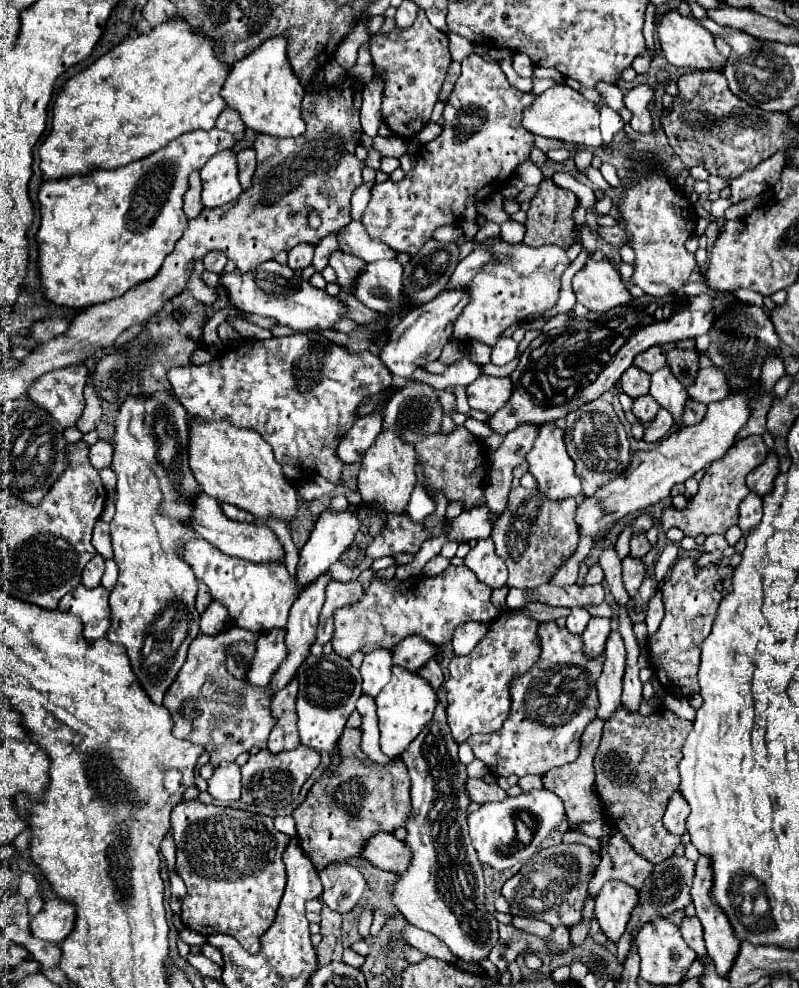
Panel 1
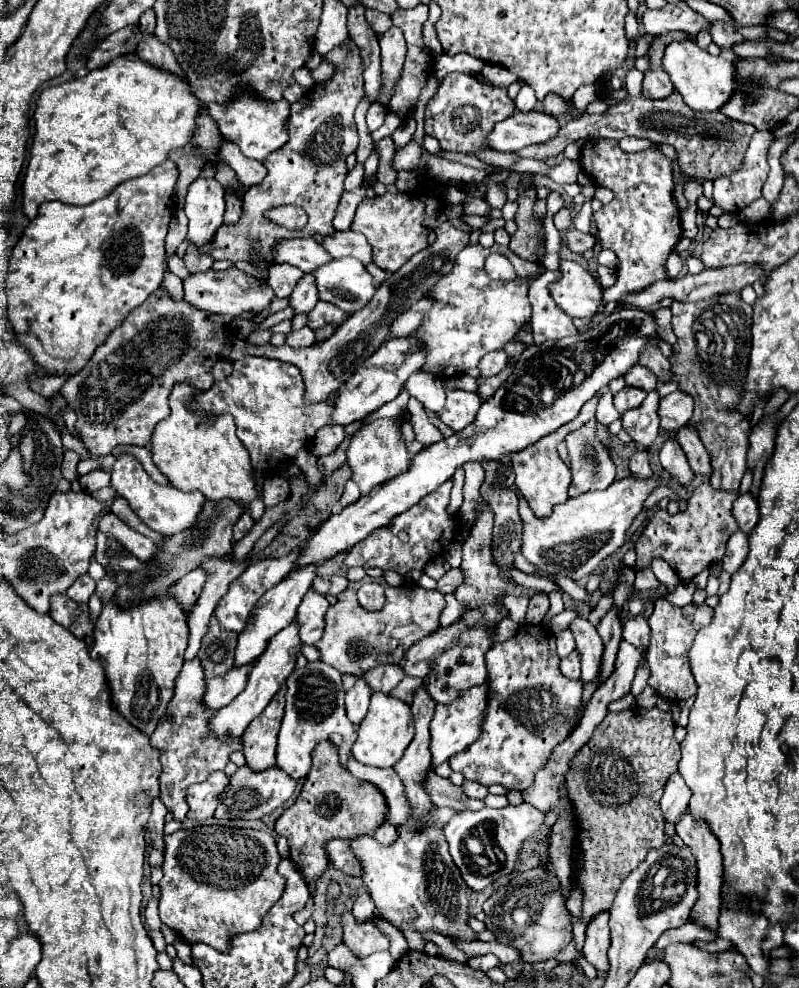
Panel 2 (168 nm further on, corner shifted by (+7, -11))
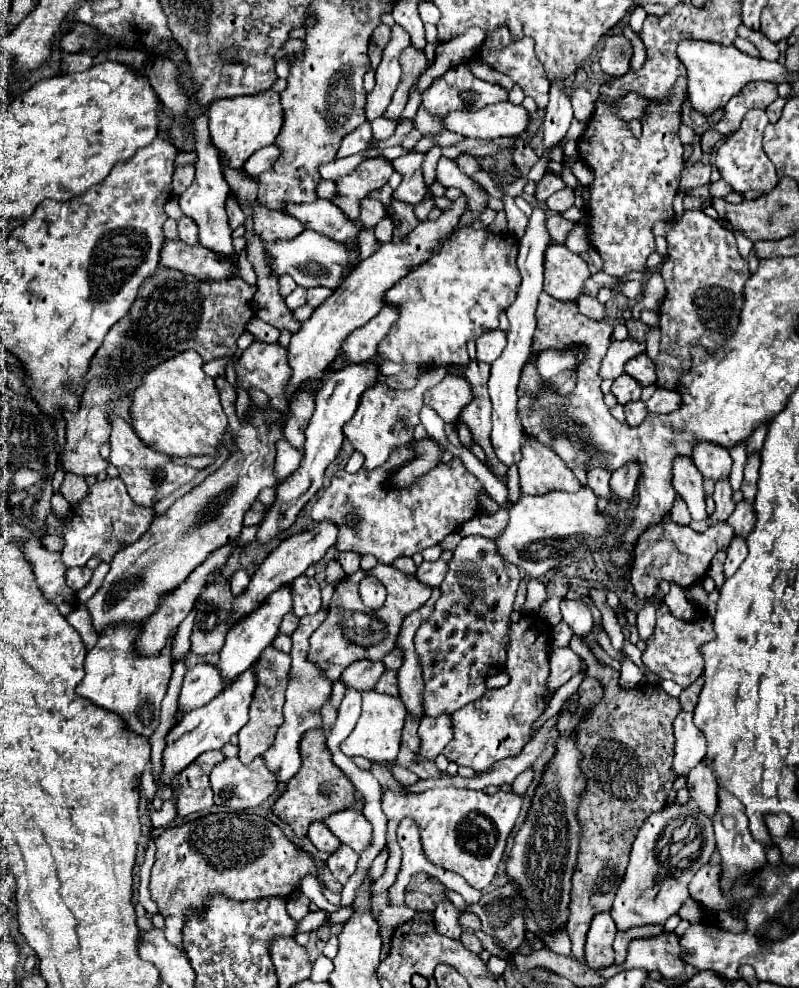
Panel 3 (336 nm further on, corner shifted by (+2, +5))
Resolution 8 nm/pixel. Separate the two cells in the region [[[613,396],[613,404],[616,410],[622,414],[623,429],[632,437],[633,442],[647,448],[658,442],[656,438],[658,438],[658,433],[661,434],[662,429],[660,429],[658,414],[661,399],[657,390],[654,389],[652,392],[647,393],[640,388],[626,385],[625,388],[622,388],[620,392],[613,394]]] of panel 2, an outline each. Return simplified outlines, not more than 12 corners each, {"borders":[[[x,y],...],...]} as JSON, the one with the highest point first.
{"borders":[[[626,385],[613,394],[622,414],[639,408],[647,392]],[[657,390],[639,408],[622,413],[623,429],[649,448],[662,432]]]}

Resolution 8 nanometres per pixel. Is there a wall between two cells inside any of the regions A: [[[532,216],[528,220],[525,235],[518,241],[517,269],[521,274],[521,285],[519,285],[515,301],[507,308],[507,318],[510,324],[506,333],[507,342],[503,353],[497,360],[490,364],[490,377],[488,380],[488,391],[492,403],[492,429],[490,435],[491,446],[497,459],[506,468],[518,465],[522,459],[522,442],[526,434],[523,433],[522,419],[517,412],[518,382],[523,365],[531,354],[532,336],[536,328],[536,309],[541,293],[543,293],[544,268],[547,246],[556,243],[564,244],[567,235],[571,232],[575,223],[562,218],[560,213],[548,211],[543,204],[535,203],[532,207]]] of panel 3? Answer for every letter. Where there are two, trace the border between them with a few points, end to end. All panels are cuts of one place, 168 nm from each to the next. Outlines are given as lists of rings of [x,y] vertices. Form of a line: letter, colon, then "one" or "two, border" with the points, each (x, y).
A: two, border (547, 210), (545, 212), (545, 229), (552, 238)

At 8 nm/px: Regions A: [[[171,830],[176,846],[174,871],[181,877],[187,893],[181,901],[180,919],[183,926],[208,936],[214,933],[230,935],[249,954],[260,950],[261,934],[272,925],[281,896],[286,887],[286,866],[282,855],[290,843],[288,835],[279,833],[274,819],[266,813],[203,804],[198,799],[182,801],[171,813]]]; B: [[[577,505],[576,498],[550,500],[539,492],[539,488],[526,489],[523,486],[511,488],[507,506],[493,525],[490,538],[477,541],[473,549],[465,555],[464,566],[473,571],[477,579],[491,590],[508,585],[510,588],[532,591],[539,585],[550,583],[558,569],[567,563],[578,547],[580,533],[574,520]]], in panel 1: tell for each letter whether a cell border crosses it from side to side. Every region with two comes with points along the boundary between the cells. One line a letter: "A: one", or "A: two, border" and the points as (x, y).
A: one
B: two, border (490, 538), (493, 543), (494, 552), (507, 569), (508, 584)

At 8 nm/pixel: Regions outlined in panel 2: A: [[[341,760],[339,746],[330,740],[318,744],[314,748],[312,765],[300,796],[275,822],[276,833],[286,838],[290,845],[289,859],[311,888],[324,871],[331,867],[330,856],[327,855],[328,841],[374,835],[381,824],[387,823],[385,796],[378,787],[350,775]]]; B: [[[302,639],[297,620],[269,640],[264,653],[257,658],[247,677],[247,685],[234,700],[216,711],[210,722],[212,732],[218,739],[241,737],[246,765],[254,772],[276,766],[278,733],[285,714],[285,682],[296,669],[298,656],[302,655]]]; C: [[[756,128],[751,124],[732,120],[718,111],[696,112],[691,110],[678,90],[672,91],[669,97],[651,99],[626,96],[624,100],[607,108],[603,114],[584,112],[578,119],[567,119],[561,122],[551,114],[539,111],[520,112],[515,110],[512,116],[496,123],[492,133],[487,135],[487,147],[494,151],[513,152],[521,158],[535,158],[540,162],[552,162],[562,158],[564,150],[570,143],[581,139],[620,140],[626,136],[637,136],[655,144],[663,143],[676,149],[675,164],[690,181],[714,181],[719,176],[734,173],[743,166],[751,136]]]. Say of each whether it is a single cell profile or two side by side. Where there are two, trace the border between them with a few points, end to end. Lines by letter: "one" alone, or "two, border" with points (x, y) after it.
A: one
B: two, border (284, 686), (245, 728), (241, 737)
C: two, border (562, 122), (559, 130), (553, 137), (543, 142), (522, 147), (516, 152)

